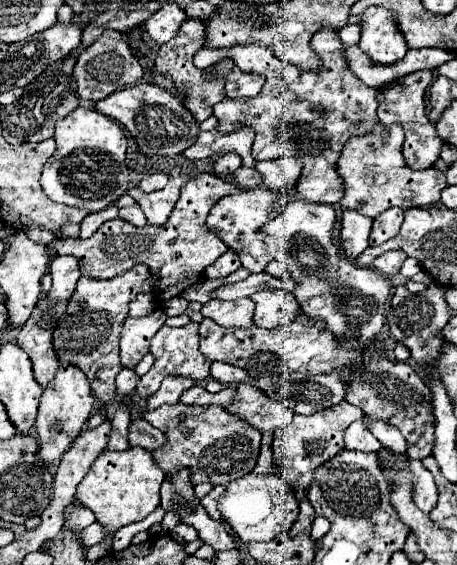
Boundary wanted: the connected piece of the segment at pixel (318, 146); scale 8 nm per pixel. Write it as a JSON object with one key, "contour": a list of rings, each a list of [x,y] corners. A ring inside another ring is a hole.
{"contour":[[[321,28],[315,32],[315,36],[311,38],[311,46],[313,50],[323,58],[323,68],[321,72],[301,72],[299,68],[295,68],[289,62],[283,62],[281,58],[277,58],[277,54],[273,52],[273,48],[269,46],[259,46],[259,44],[237,44],[233,48],[201,48],[197,52],[197,56],[193,58],[195,66],[205,69],[219,62],[223,58],[231,58],[241,70],[245,72],[253,72],[253,74],[261,74],[265,76],[265,84],[259,92],[259,96],[251,98],[251,100],[221,100],[215,106],[215,118],[219,120],[217,128],[221,133],[230,133],[238,129],[237,125],[251,126],[255,130],[255,140],[253,140],[253,148],[251,154],[255,160],[273,160],[279,158],[283,154],[303,154],[303,174],[301,180],[297,182],[297,194],[303,200],[309,202],[323,202],[323,204],[337,204],[343,196],[343,184],[341,178],[337,176],[337,158],[341,148],[345,146],[345,142],[351,138],[351,134],[367,134],[375,128],[375,120],[377,120],[377,90],[365,86],[351,70],[349,64],[343,56],[343,48],[345,44],[339,38],[339,30],[333,28]],[[275,86],[285,86],[289,90],[293,90],[295,94],[301,96],[299,102],[285,106],[275,94],[273,88]],[[315,106],[323,106],[325,112],[317,112]]]}

